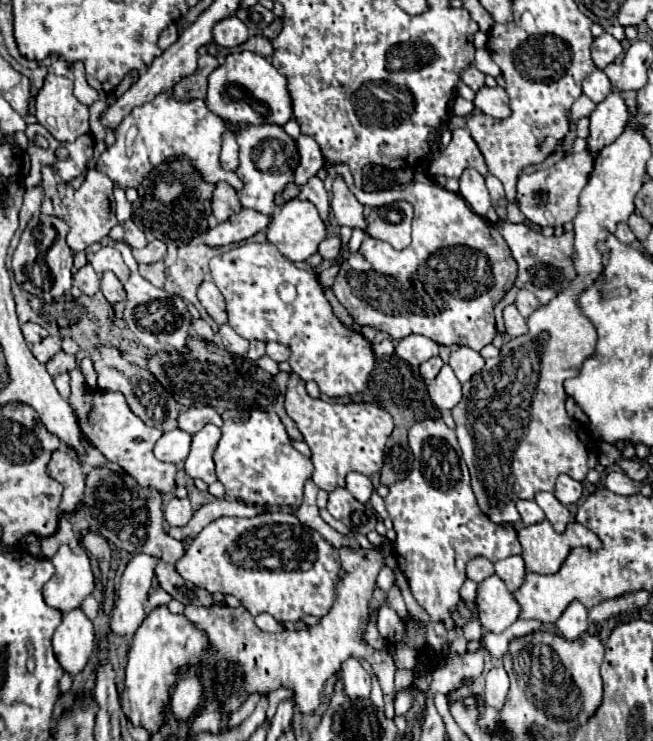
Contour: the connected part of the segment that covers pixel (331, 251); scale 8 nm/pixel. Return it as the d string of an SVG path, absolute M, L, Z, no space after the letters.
M336 236L322 240L320 246L318 246L318 254L320 254L324 260L334 260L334 258L338 256L338 252L340 252L340 240L338 240Z

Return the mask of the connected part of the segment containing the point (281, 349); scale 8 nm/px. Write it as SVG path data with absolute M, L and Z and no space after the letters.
M268 342L266 344L266 354L276 360L276 362L284 362L290 358L290 352L288 352L288 346L284 344L278 344L278 342Z

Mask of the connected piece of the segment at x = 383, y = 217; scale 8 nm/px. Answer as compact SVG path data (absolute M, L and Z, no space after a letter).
M406 200L372 208L368 216L366 232L372 238L392 244L396 250L402 250L410 244L410 224L412 224L412 206Z

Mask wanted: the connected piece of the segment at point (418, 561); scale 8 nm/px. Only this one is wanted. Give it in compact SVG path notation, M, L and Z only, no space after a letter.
M442 418L416 422L408 430L408 444L414 454L414 468L402 482L390 486L390 494L384 498L396 530L394 556L414 600L426 610L432 622L444 622L460 602L458 590L466 580L464 568L468 560L482 556L498 562L520 554L522 548L514 528L492 524L480 512L456 434Z

